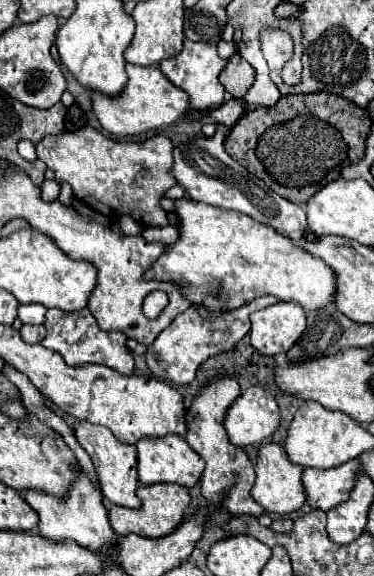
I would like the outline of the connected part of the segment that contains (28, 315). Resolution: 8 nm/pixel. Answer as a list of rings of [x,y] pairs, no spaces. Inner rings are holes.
[[[26,304],[26,306],[18,308],[18,318],[24,324],[44,324],[44,320],[46,320],[44,316],[46,316],[46,308],[38,306],[38,304]]]

